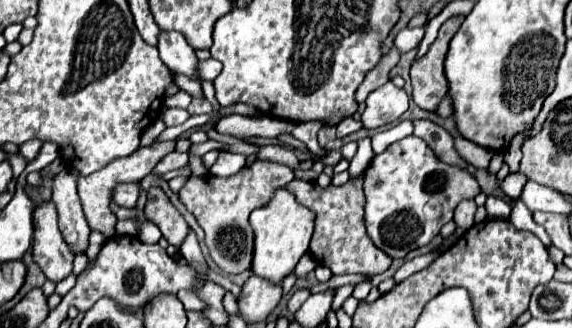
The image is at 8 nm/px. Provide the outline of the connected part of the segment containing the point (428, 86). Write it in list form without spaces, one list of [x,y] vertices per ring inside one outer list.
[[[464,16],[448,18],[438,32],[438,38],[430,46],[428,54],[412,64],[410,78],[412,78],[412,98],[422,110],[436,110],[438,102],[448,92],[448,80],[444,76],[444,58],[448,52],[448,44],[452,36],[458,32]]]

